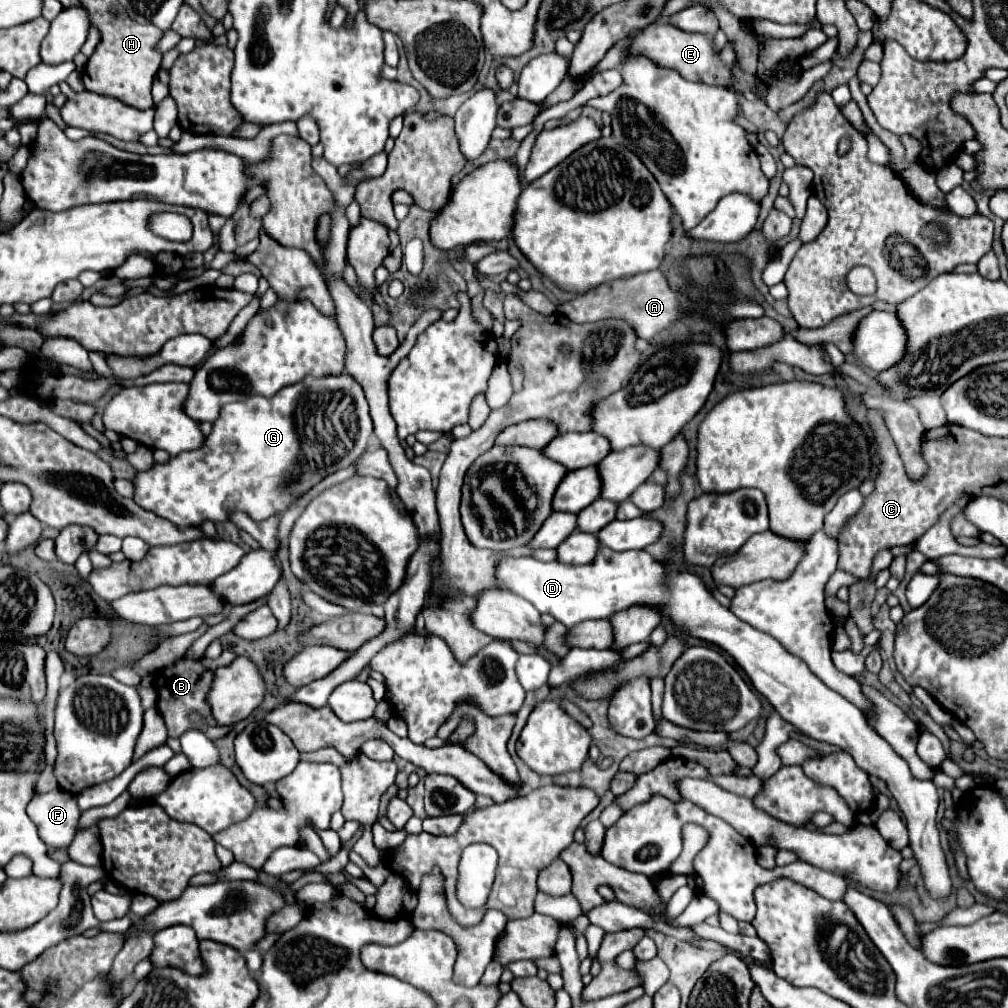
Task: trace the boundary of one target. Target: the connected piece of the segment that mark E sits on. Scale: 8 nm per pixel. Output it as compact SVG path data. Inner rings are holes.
M654 22L634 34L634 38L626 50L626 58L628 56L644 56L660 68L676 70L682 78L686 78L690 82L704 82L704 84L712 84L712 86L732 86L732 82L734 82L732 72L730 72L730 68L726 68L722 64L720 54L714 52L712 40L714 40L712 36L688 34L682 30L676 30L670 24Z

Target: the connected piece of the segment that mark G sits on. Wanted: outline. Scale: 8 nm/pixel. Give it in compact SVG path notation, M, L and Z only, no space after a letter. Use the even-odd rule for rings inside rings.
M352 376L304 378L302 382L284 386L284 390L276 392L272 398L252 396L244 402L222 406L220 416L212 424L212 432L204 440L202 448L182 452L166 464L152 464L152 468L136 472L132 478L134 502L156 516L170 520L176 528L198 528L204 520L224 522L232 512L244 512L254 522L262 522L286 512L294 500L314 488L328 474L354 464L364 454L370 434L372 418L368 414L368 402L360 384ZM346 396L352 398L352 402L346 402L354 406L352 416L348 416L350 412L344 412L338 418L342 426L332 426L332 430L328 430L330 438L336 438L338 444L346 442L346 448L342 448L338 458L324 470L308 470L300 482L288 482L303 454L294 422L296 410L302 408L304 414L314 414L314 418L334 422L332 414Z

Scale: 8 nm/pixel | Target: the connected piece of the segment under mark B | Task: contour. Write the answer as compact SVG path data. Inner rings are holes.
M230 650L230 656L218 656L216 660L210 660L210 658L202 658L202 660L192 660L192 658L178 658L172 666L166 666L162 668L162 672L158 672L154 676L154 690L158 694L158 702L156 702L156 710L160 712L166 728L168 728L168 736L172 738L180 738L184 732L188 730L194 730L196 726L188 720L188 714L190 712L198 712L202 714L202 718L206 720L208 726L216 726L216 722L212 720L212 714L210 714L210 706L208 706L208 692L212 688L212 682L216 678L216 670L222 668L222 666L228 666L238 654Z

